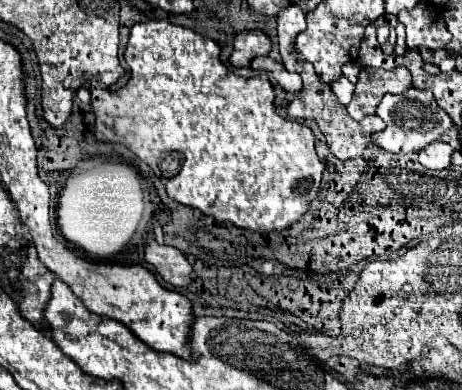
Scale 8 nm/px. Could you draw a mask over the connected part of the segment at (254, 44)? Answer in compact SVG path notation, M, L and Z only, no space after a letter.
M260 30L240 32L234 36L234 52L230 56L230 64L236 68L250 66L254 58L268 56L270 50L272 50L272 42L264 32Z

